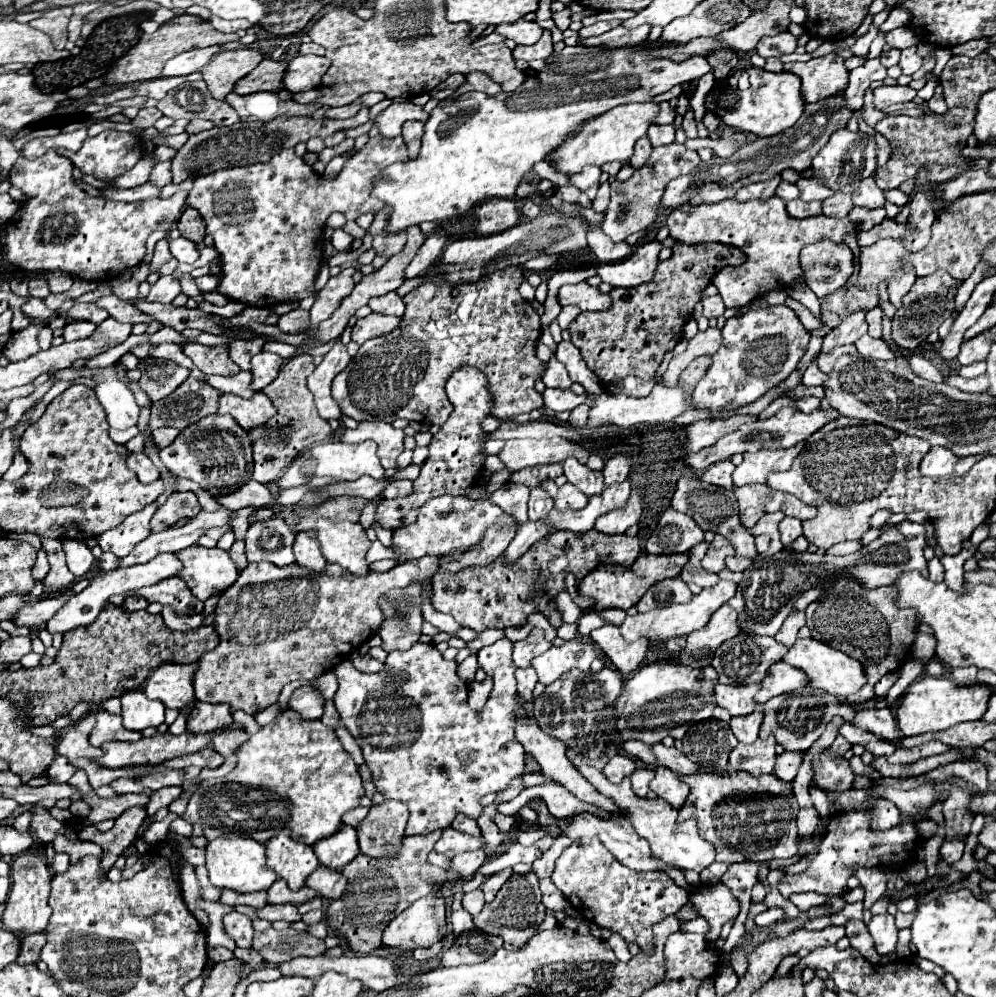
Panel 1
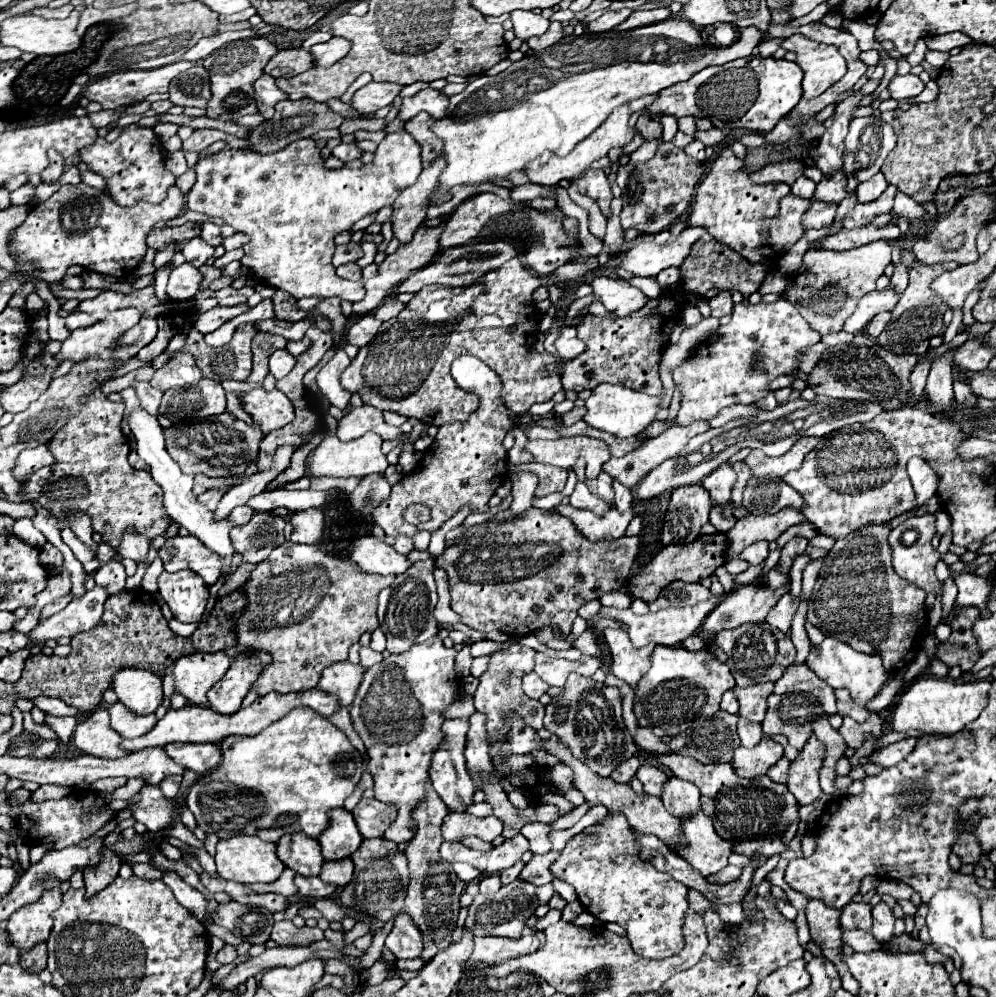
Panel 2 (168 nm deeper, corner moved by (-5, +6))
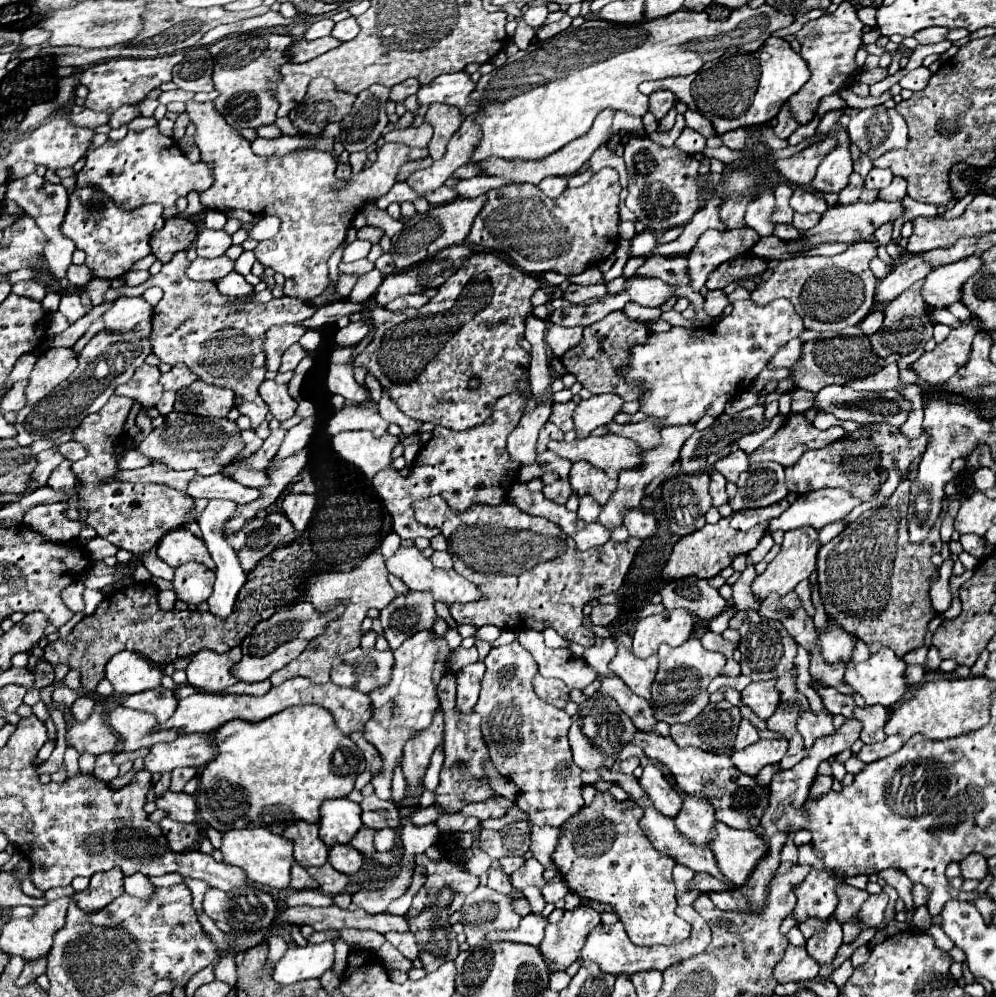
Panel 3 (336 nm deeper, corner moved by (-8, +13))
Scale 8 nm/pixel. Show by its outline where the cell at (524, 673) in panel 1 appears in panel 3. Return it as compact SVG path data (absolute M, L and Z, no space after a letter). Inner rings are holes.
M536 675L534 677L534 689L536 689L536 695L540 699L544 699L546 703L550 703L558 709L562 709L570 699L570 689L558 679L546 679L542 675Z

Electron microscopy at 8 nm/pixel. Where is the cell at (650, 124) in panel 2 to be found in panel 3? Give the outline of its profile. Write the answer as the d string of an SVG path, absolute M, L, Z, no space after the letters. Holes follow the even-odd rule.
M660 89L660 91L656 91L656 93L650 95L650 113L654 113L656 119L662 119L670 111L670 107L674 103L676 103L674 93Z

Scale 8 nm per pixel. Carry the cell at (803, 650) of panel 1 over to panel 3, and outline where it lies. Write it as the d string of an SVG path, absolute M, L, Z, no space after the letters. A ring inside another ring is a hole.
M880 649L866 663L848 663L844 679L864 697L866 705L880 703L882 707L892 707L898 701L902 701L904 695L912 689L912 685L906 681L906 663L900 657L896 657L892 649Z

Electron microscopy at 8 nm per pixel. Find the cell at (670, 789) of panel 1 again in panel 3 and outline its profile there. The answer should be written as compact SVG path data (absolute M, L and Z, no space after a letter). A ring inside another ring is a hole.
M684 795L684 807L676 817L676 827L694 845L710 849L710 837L714 837L714 807L704 797Z

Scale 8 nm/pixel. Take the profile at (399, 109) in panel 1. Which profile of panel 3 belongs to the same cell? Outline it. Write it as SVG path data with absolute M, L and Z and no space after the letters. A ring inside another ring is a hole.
M466 71L440 75L418 91L418 103L420 105L430 105L430 103L454 105L466 117L476 113L482 103L480 100L470 99L470 93L474 89L476 89L476 83L470 79Z

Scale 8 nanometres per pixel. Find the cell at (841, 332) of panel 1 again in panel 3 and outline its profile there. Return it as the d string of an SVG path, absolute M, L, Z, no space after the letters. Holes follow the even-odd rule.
M908 257L894 265L886 279L882 279L876 287L876 301L888 303L896 299L902 291L906 291L916 281L922 281L930 273L932 265L922 257Z

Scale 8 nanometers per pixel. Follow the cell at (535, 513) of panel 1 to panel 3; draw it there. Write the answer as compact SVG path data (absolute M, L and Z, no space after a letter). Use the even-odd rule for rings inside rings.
M558 479L558 481L554 481L552 485L546 485L542 493L544 493L546 499L550 499L550 501L554 501L554 503L566 503L568 497L570 497L570 493L572 493L570 481Z

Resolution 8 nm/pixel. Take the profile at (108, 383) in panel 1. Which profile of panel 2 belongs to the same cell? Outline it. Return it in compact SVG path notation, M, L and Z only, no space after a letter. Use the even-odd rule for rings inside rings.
M135 408L131 410L129 418L129 428L133 432L133 438L137 442L137 454L151 466L151 474L155 478L155 482L163 488L165 492L165 500L163 500L163 506L167 510L167 514L171 516L173 522L181 524L183 528L189 530L189 534L197 536L209 550L225 556L227 560L227 566L223 568L223 572L229 570L229 560L231 560L231 554L233 554L233 546L231 546L231 540L229 540L229 530L231 530L231 524L227 520L221 520L221 522L215 522L213 520L213 512L209 512L205 506L201 506L197 502L197 498L193 496L191 488L193 488L193 474L185 474L181 472L179 464L175 464L175 460L169 456L169 452L165 450L165 436L163 436L163 428L159 426L157 422L157 416L151 416L149 412L145 412L145 408Z

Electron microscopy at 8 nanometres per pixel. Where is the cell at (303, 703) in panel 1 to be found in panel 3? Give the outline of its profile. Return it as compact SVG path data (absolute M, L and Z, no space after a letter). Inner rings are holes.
M356 647L342 653L332 663L332 681L340 687L352 687L370 693L390 683L394 655L390 649L378 651L376 647Z

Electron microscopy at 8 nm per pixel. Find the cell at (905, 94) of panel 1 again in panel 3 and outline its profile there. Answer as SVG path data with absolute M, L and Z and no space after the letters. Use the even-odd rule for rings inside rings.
M918 67L918 69L906 73L906 75L900 79L900 87L902 87L902 89L910 89L910 91L922 91L922 89L928 85L930 75L932 75L930 69Z

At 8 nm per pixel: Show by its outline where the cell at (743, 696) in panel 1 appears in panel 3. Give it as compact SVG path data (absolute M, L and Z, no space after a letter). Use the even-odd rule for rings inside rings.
M776 679L774 681L764 681L764 683L750 683L742 691L742 701L760 717L768 719L774 709L778 707L780 693L776 689Z

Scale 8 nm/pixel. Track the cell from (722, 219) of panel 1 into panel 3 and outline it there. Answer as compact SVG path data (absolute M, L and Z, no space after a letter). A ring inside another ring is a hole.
M732 195L724 201L724 205L720 207L720 215L722 215L722 221L726 223L728 229L744 227L742 215L744 215L748 203L750 203L750 197L738 197L738 195Z

